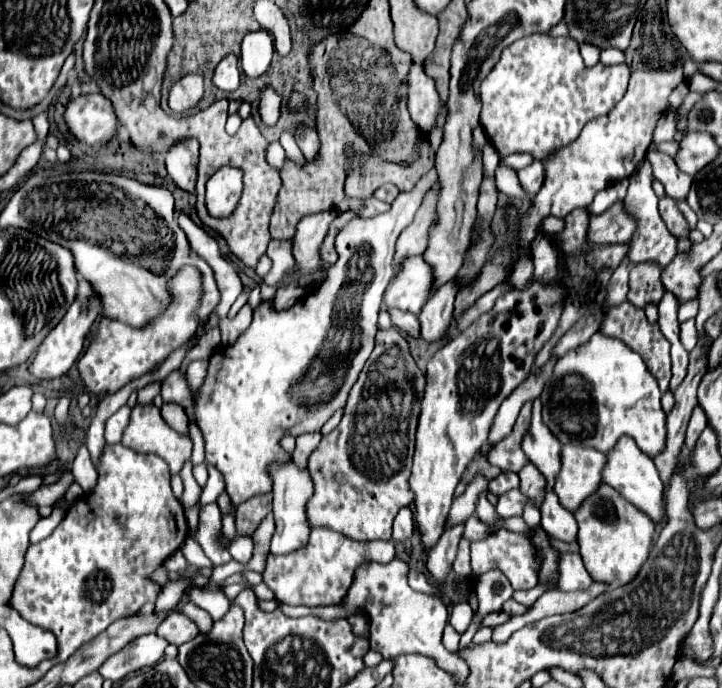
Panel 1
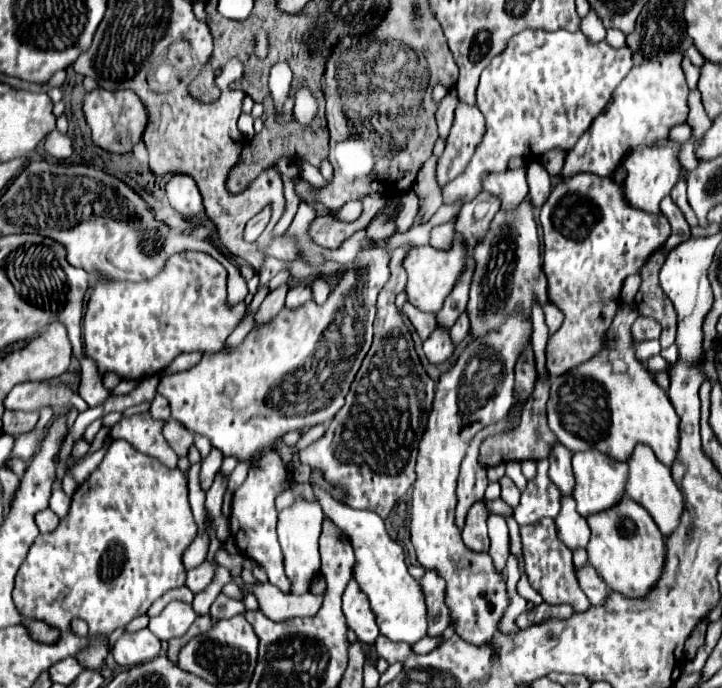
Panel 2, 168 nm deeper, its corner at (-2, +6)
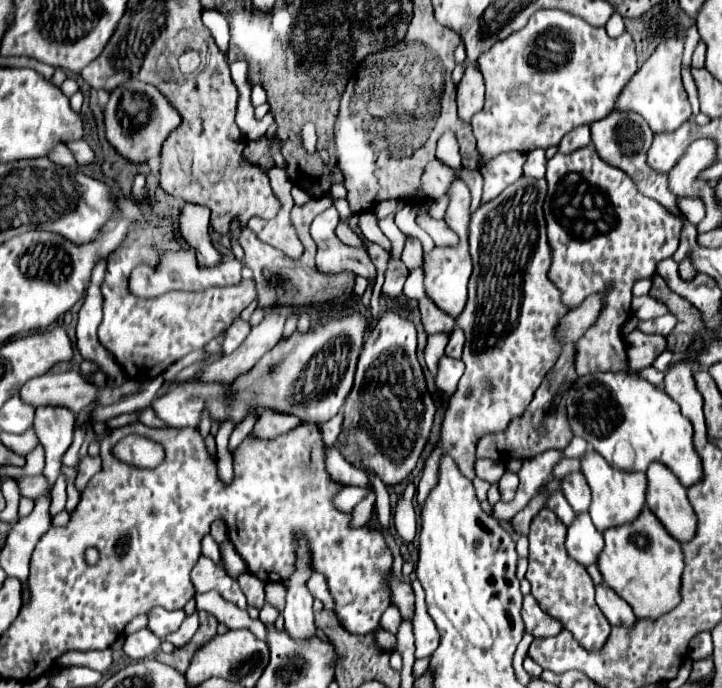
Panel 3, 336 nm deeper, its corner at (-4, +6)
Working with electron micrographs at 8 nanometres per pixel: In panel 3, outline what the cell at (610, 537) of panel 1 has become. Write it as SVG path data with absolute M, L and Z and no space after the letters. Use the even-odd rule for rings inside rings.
M649 509L639 515L639 521L621 525L619 529L607 529L603 537L605 549L599 555L597 567L603 575L603 581L631 605L637 617L659 619L679 605L683 573L681 543L667 533L667 529Z

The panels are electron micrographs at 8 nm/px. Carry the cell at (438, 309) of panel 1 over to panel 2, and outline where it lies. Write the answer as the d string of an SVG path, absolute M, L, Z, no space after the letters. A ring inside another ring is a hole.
M435 327L429 339L423 343L423 351L431 363L443 363L453 353L453 341L447 327Z

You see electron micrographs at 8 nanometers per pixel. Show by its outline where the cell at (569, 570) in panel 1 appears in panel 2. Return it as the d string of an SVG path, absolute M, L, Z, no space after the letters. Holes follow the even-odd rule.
M583 565L579 569L575 569L579 587L583 589L583 593L589 597L591 605L597 605L601 601L605 601L605 597L611 593L605 585L605 581L591 569L591 565Z

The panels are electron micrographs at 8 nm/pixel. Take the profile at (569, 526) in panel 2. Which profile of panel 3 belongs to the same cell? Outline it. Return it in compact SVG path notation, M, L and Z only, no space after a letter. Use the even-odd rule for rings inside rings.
M577 515L573 525L567 529L567 553L569 557L573 557L579 565L589 567L593 563L597 563L599 553L603 551L603 535L595 529L591 517L585 515Z

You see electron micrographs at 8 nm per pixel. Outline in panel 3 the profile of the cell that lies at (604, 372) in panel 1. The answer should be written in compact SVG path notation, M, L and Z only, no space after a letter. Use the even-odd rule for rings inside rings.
M595 373L595 375L583 375L579 381L569 389L567 393L567 413L571 421L571 429L575 435L583 437L589 443L589 449L595 449L601 453L609 463L613 463L613 451L619 441L629 441L635 447L637 461L635 469L645 473L647 467L657 461L671 469L671 473L681 481L683 487L691 487L703 477L703 463L693 447L693 425L691 421L681 415L679 405L667 397L665 391L659 387L647 383L645 379L639 379L637 373Z

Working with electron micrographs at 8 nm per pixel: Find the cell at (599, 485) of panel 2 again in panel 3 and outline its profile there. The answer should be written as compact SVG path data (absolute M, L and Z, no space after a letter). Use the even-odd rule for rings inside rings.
M589 451L585 453L583 461L581 461L581 471L591 487L591 495L593 495L593 503L589 509L589 515L595 523L595 527L603 533L611 527L619 527L625 523L635 521L641 511L645 509L647 501L645 501L645 493L647 493L647 475L645 473L629 473L629 471L619 471L613 469L599 453Z

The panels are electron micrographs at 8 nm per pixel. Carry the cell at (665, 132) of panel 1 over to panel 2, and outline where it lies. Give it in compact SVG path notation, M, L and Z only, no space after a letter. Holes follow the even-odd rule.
M675 125L671 131L669 131L669 139L671 141L677 141L677 143L685 143L687 139L691 137L691 127L689 125Z

